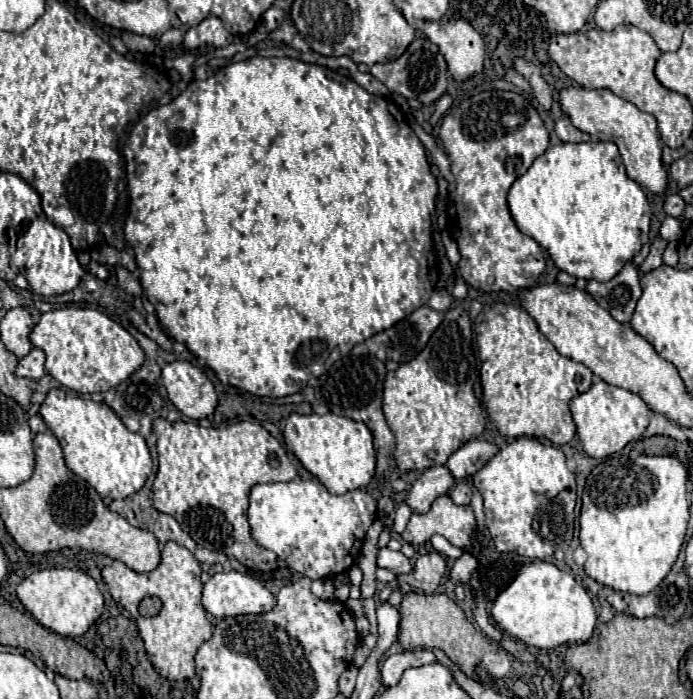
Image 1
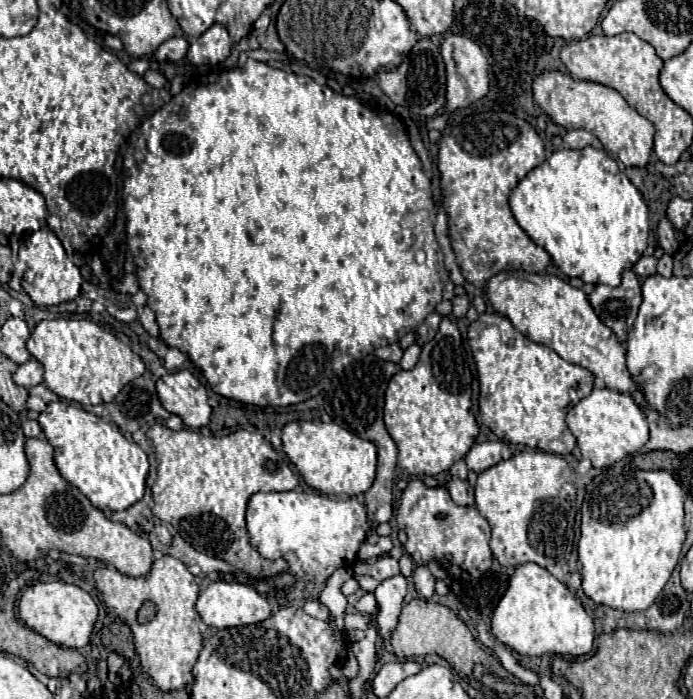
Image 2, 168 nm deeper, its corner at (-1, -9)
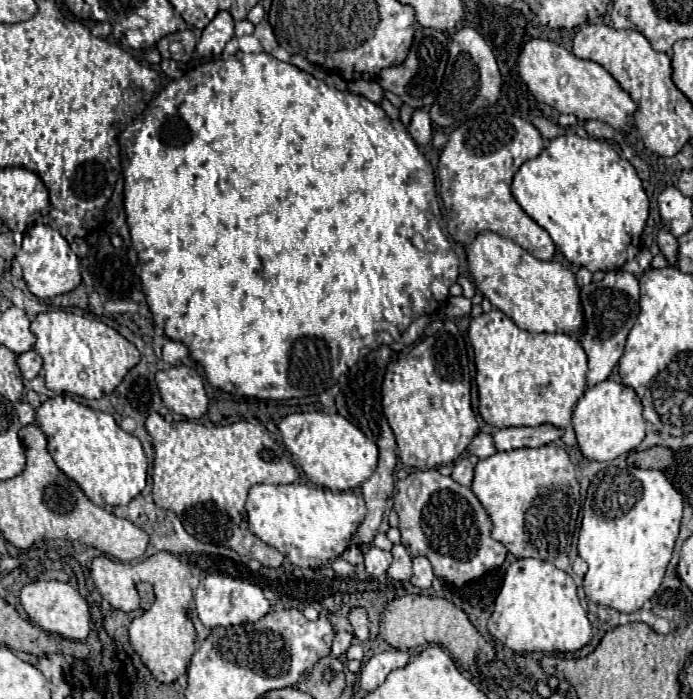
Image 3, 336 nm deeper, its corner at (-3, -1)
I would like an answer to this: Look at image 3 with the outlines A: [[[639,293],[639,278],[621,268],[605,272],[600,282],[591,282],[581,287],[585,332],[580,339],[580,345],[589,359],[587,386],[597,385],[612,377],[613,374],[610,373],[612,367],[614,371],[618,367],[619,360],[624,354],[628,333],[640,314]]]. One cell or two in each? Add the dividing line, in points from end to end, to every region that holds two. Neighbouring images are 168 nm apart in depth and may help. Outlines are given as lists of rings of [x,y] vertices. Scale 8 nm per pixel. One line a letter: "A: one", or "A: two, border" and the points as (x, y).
A: one

